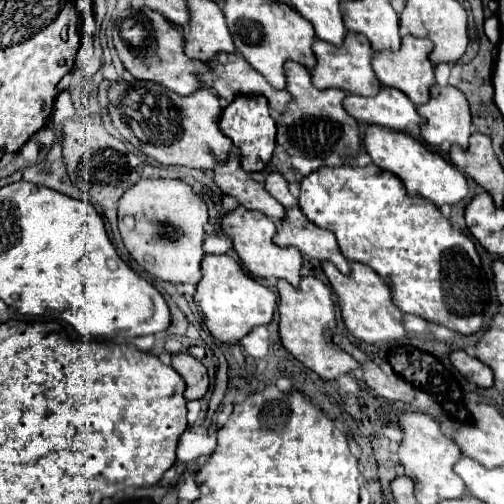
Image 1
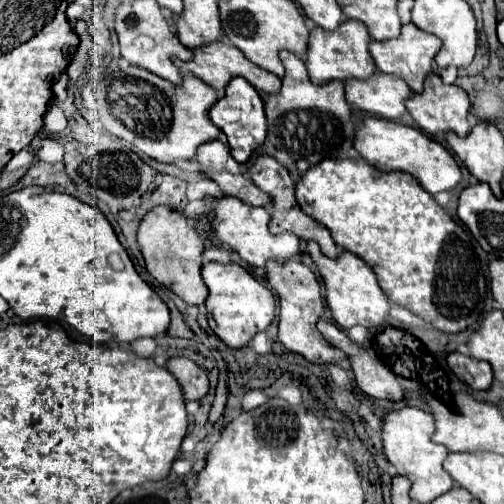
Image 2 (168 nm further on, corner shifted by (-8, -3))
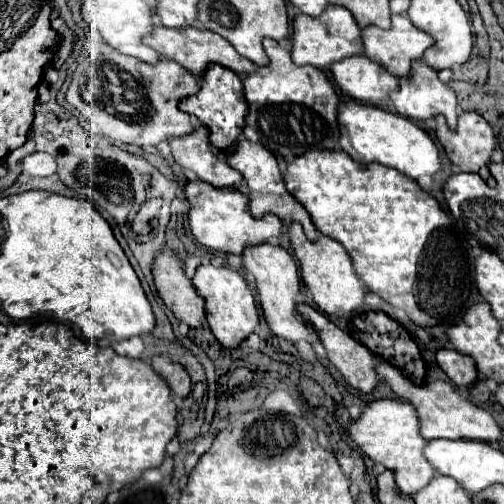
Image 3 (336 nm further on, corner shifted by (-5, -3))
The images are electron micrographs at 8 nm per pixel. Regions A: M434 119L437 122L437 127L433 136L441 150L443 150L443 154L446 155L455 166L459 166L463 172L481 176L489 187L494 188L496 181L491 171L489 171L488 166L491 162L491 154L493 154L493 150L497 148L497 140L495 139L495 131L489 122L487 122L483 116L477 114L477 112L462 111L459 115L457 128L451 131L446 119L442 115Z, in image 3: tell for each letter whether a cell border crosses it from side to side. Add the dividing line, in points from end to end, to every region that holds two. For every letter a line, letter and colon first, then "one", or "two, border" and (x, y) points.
A: one

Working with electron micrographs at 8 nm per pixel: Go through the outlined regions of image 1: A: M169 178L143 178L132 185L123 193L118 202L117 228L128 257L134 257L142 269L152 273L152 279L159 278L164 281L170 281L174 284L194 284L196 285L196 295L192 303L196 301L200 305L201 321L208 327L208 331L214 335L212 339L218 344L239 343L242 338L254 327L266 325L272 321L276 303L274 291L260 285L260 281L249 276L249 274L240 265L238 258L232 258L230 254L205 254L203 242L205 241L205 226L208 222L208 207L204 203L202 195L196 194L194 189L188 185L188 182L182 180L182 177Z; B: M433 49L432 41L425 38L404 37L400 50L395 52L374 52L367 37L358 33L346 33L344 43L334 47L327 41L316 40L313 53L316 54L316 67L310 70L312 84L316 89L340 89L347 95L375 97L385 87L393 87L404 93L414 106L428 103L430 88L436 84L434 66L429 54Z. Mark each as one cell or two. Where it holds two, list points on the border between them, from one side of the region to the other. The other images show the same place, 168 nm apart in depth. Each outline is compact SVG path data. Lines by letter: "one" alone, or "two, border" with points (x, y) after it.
A: two, border (205, 254), (201, 258), (201, 276), (196, 286)
B: two, border (375, 52), (371, 57), (371, 67), (375, 77), (382, 86)

